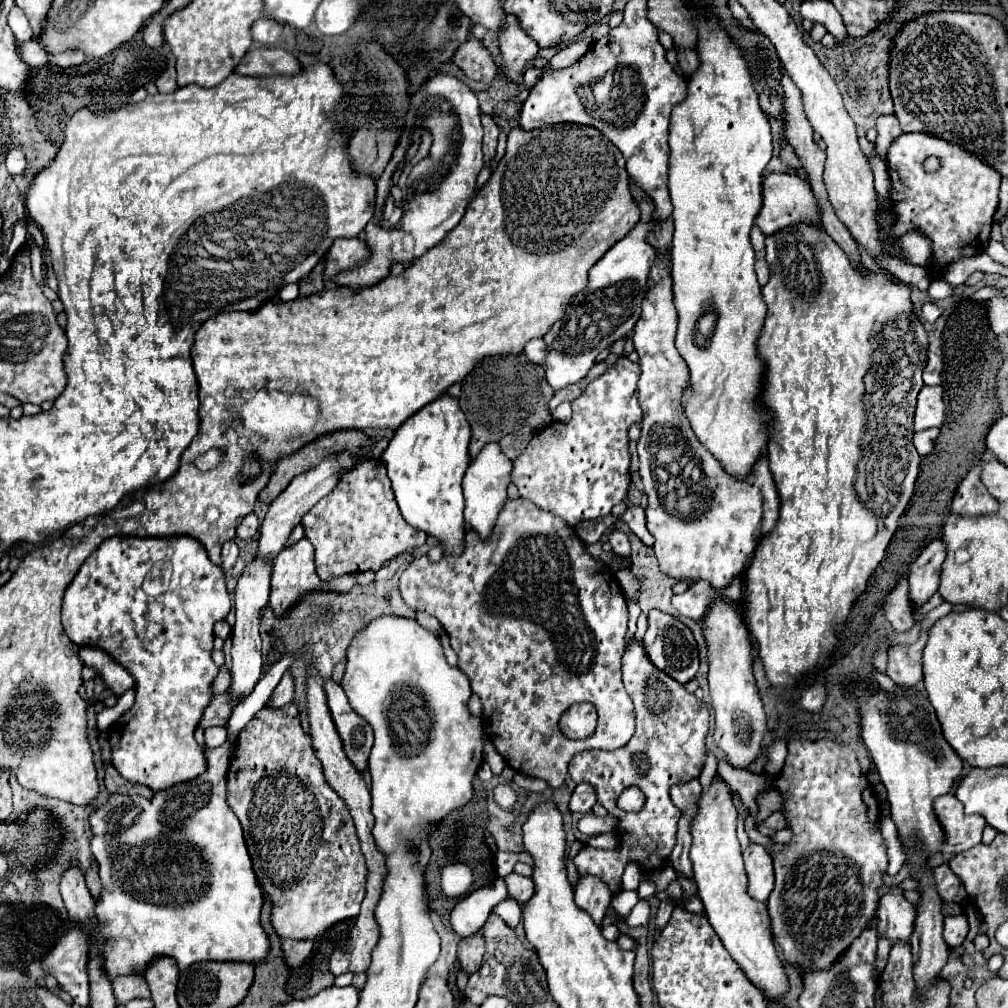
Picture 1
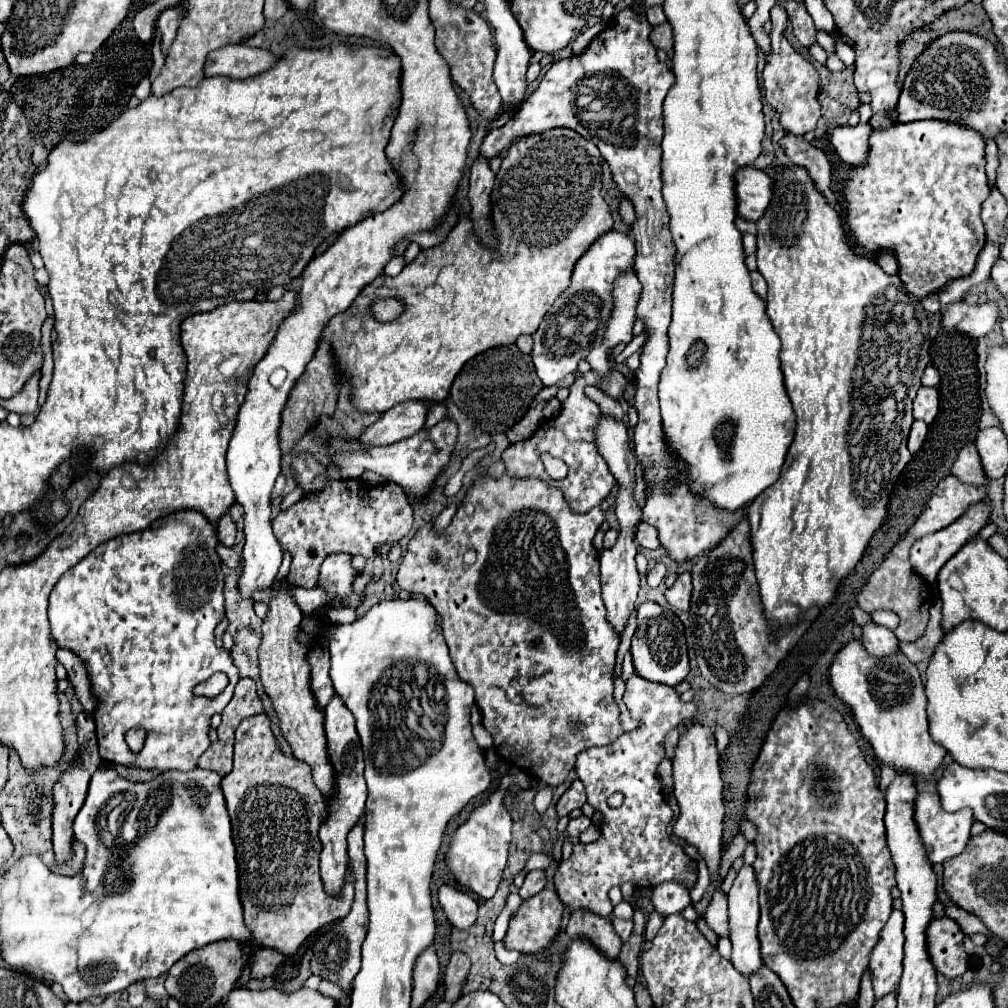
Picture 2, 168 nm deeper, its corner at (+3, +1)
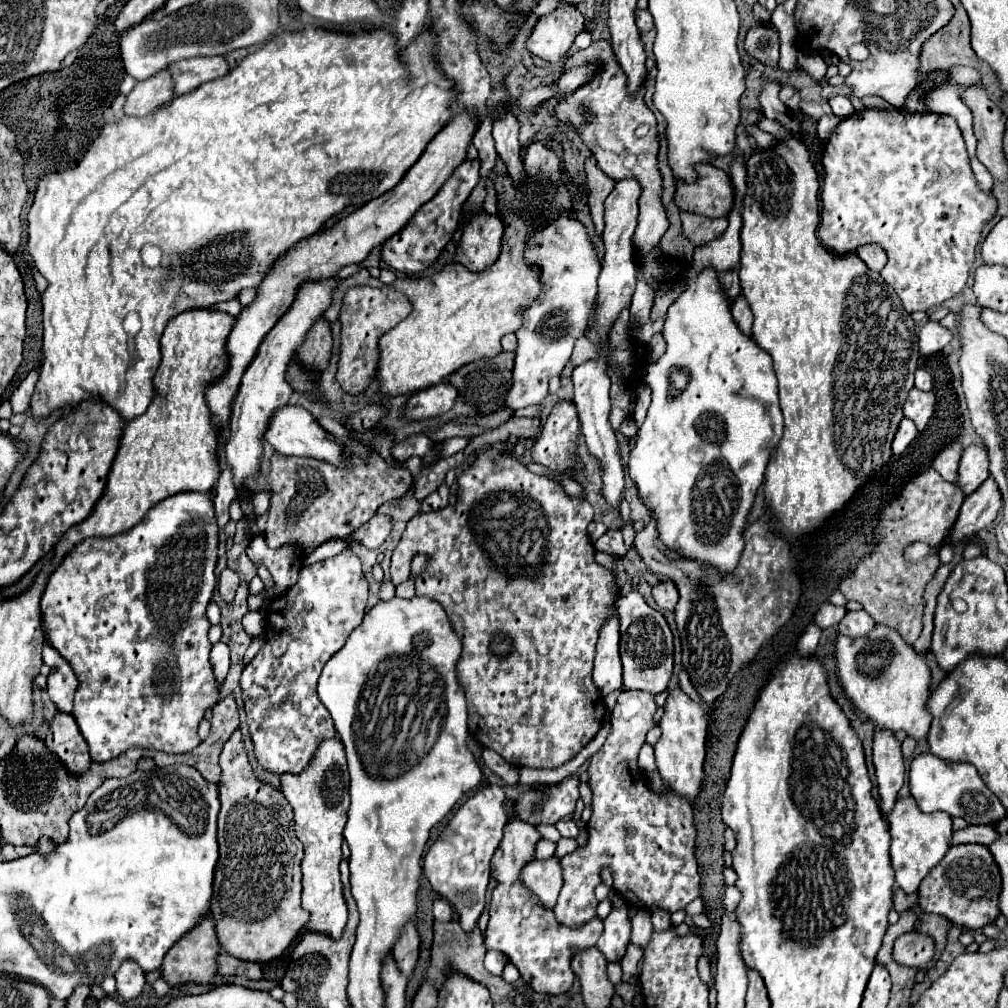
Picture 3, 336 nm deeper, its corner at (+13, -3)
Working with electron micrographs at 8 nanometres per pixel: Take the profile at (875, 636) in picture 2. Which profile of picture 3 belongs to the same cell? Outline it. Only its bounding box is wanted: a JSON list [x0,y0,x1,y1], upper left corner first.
[838,611,874,637]

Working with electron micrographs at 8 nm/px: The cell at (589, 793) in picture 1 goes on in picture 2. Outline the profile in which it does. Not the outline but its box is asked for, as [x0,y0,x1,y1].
[556,779,586,817]

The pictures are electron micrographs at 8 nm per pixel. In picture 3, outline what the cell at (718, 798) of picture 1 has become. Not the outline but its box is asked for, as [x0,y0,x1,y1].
[654,687,708,801]

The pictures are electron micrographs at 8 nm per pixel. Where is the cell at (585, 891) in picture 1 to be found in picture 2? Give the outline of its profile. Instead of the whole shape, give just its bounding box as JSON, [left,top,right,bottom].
[566,909,622,957]

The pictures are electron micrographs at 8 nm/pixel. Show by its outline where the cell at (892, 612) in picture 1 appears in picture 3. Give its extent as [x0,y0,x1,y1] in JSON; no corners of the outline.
[840,467,964,645]

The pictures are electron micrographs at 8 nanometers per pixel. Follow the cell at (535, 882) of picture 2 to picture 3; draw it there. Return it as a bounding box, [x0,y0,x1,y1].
[522,855,564,909]

